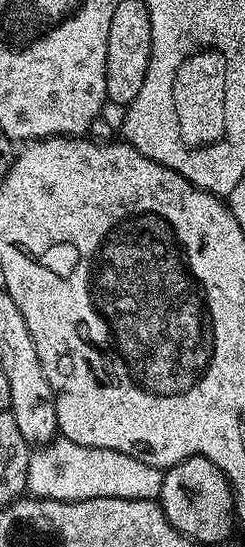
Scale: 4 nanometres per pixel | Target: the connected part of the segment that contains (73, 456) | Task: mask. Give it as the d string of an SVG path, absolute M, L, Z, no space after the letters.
M58 438L51 444L37 447L28 458L28 487L27 491L33 497L41 500L90 500L92 498L130 498L131 500L156 500L162 490L164 472L159 468L150 466L146 462L138 462L138 458L130 458L130 454L122 454L118 450L106 450L105 448L95 448L94 446L82 446L73 440Z

